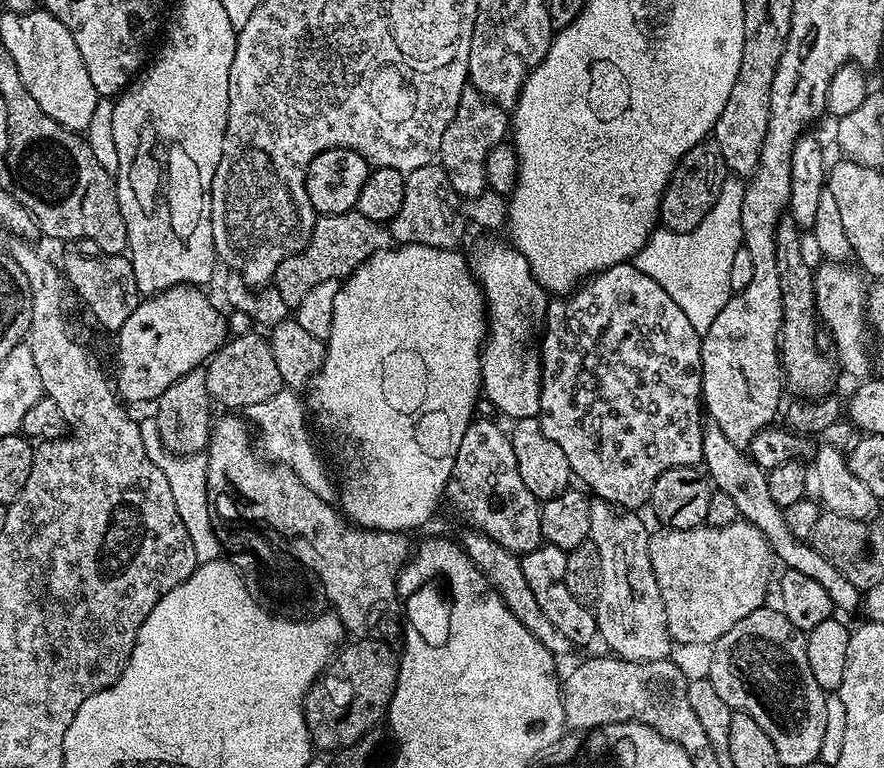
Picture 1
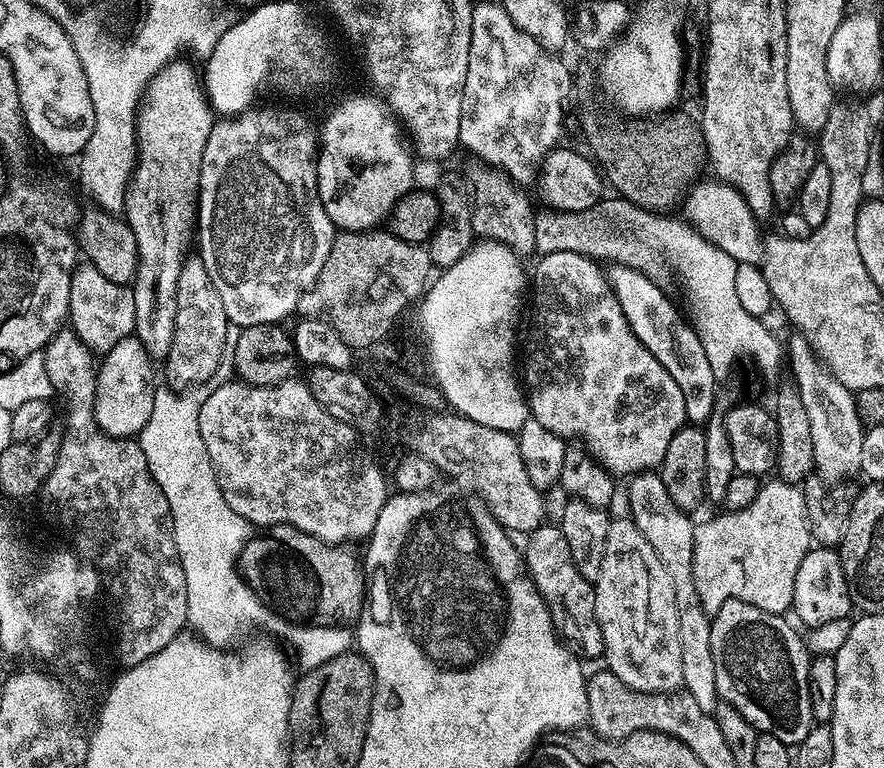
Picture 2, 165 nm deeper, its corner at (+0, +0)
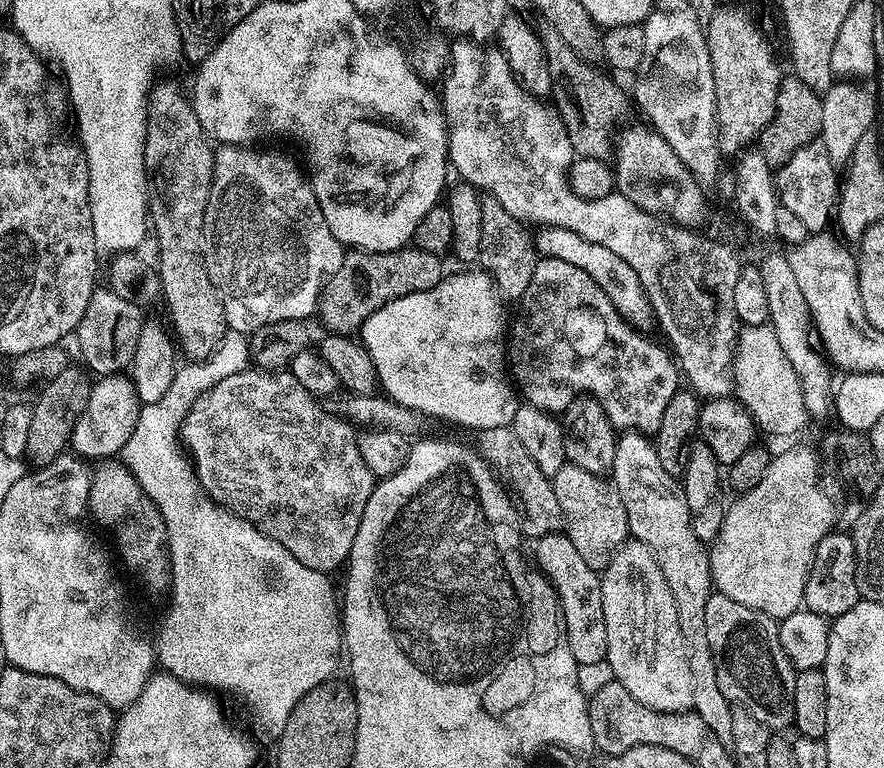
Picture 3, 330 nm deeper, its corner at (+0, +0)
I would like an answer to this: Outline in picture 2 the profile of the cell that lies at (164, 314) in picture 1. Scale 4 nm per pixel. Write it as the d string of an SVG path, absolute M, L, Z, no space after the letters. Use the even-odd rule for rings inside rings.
M135 335L122 338L118 346L103 353L96 373L94 418L106 434L136 438L146 422L150 422L150 410L154 406L154 394L158 387L157 381L152 381L152 367L152 357L146 354L142 342Z

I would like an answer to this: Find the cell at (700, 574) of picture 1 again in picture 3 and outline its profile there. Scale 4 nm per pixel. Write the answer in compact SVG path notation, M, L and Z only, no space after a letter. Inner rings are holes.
M806 445L776 452L766 478L727 505L720 533L710 548L716 592L777 622L801 611L818 542L838 524L838 507L820 485L820 460Z

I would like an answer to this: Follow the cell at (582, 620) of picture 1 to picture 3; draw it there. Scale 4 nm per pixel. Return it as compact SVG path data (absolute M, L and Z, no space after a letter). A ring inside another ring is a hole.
M563 531L551 532L535 541L534 560L541 572L552 582L552 589L560 600L564 615L566 638L570 642L570 654L574 654L576 665L593 665L594 662L607 660L606 614L602 614L601 573L586 566L585 560L578 555L574 542Z

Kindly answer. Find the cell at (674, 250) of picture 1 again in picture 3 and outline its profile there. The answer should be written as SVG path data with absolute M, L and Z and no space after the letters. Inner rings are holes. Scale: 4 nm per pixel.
M768 324L744 328L739 333L731 377L735 397L751 414L761 433L790 436L798 433L810 419L800 379L794 374L794 366L790 366L782 346L778 346L774 330Z

